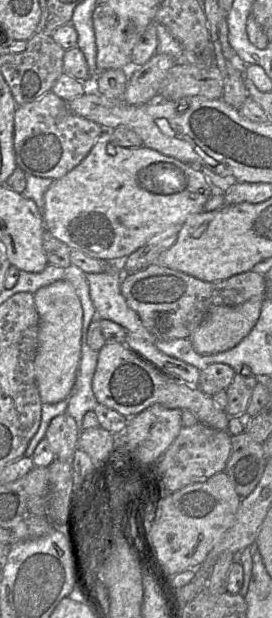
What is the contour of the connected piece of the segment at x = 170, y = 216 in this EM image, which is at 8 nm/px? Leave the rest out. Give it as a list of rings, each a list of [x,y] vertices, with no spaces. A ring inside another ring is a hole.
[[[105,129],[88,155],[46,190],[44,226],[71,250],[119,264],[150,240],[180,231],[189,216],[204,211],[212,190],[207,177],[187,163],[145,146],[118,146]]]

